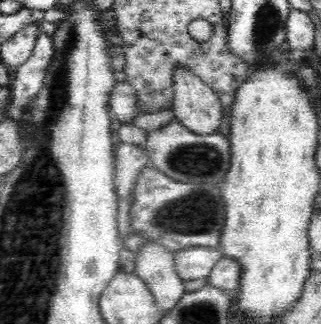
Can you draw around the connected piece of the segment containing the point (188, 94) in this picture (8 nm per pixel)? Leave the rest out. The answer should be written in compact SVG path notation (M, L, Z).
M188 70L175 71L174 116L193 135L220 134L223 111L218 97L216 92Z

